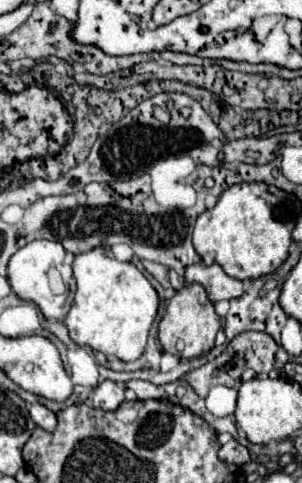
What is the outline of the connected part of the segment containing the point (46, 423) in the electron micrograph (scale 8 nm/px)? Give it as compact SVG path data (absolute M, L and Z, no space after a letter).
M32 404L32 406L28 408L28 412L30 412L34 424L40 426L42 430L52 432L52 430L56 428L56 414L50 412L46 406L42 406L42 404Z

